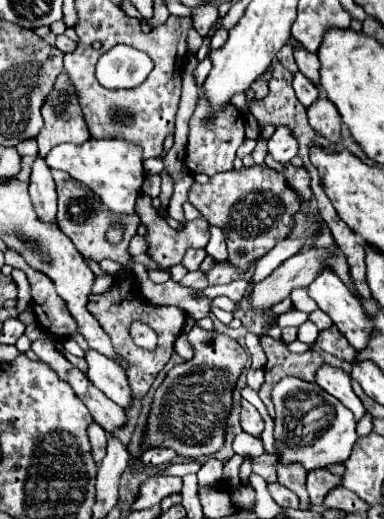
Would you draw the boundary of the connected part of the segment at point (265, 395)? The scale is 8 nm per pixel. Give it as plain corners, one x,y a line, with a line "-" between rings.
260,336
260,344
268,356
268,362
264,366
266,372
266,382
262,384
258,396
262,398
262,402
268,406
272,406
270,402
270,390
274,388
276,382
280,382
280,378
284,376
296,376
302,380
314,380
314,374
318,370
322,362
322,358
318,356
318,352
304,352
304,354
292,354
284,348
284,344
280,340
266,336

